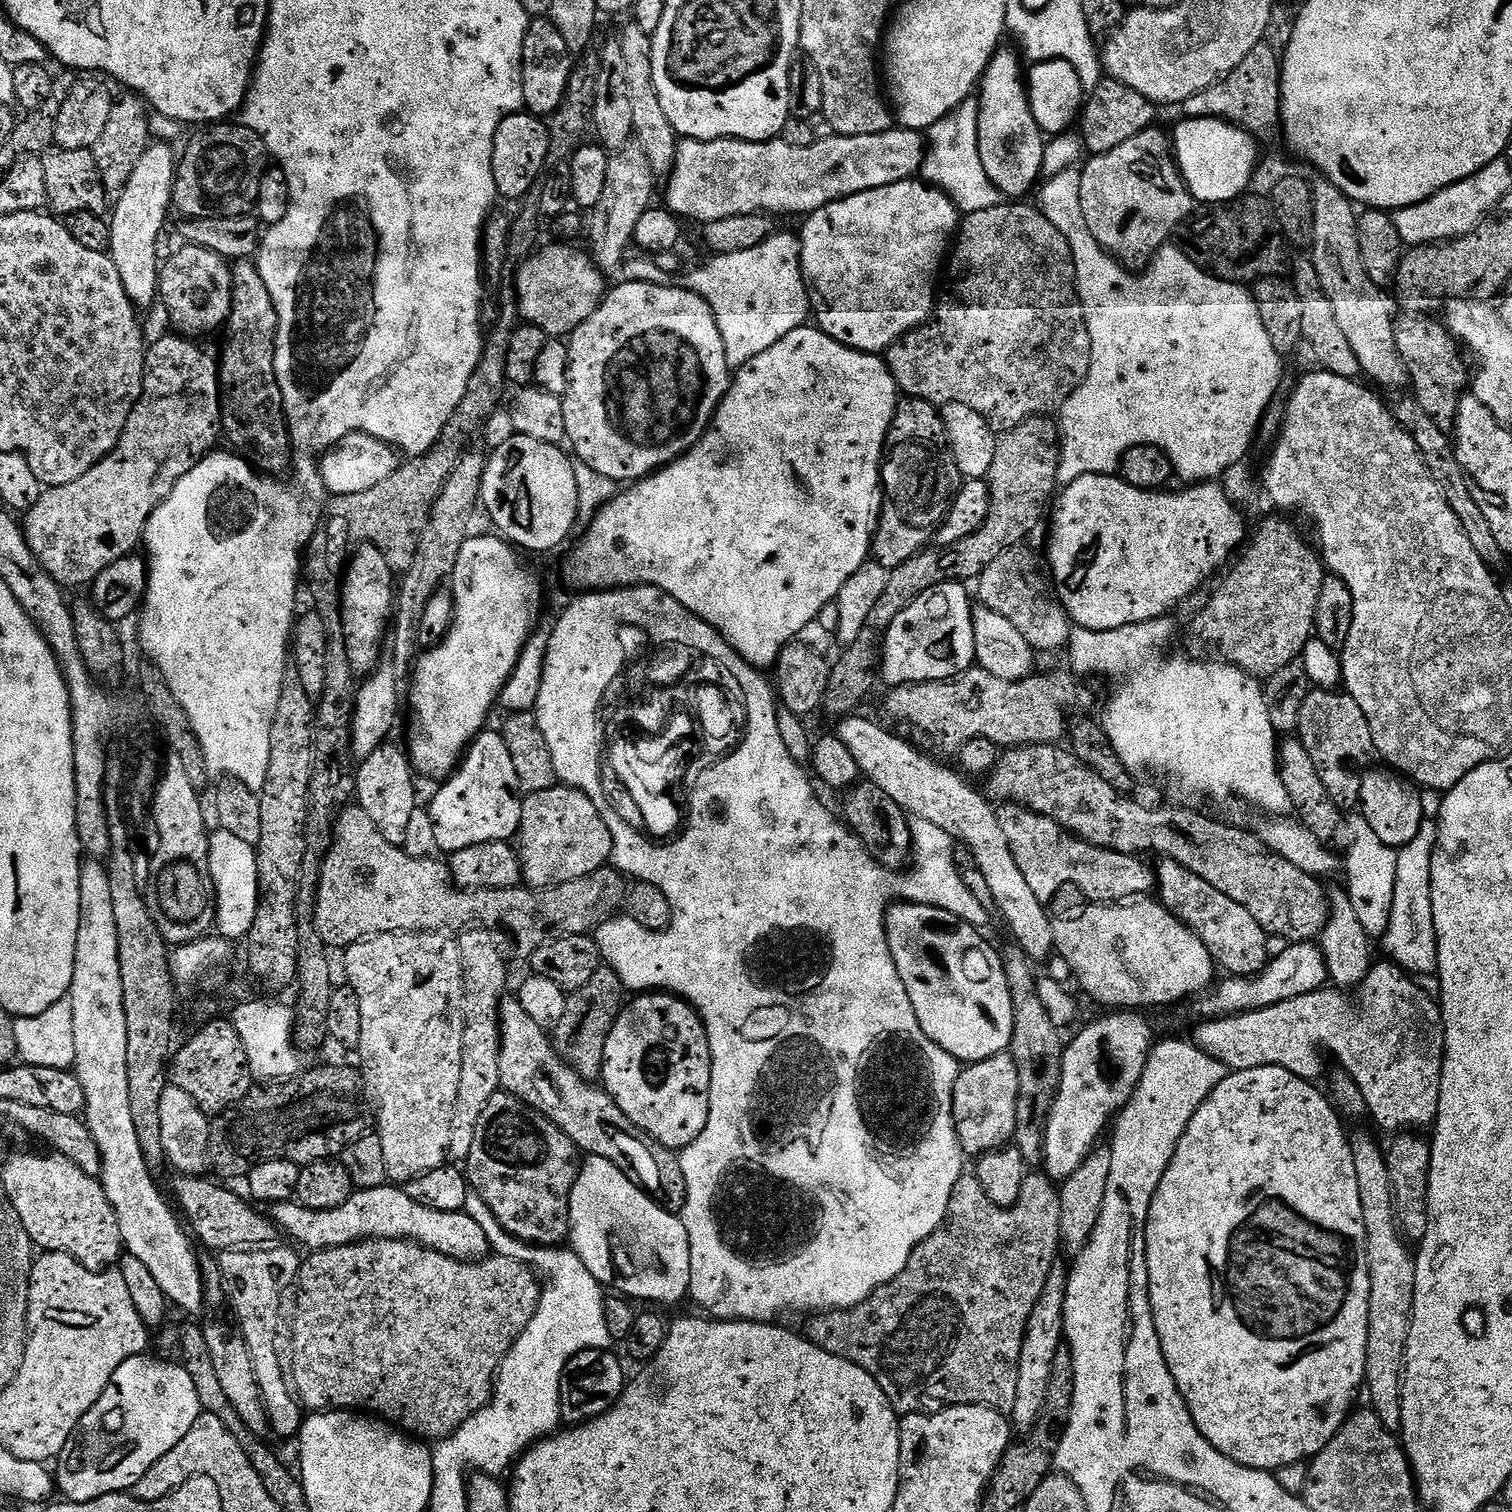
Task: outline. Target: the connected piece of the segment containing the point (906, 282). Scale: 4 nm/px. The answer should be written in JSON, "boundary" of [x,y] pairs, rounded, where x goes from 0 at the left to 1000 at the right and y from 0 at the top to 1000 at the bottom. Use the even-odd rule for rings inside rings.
{"boundary":[[[606,118],[597,119],[589,123],[583,123],[578,126],[573,126],[570,128],[565,128],[562,131],[552,132],[546,136],[544,136],[541,140],[536,141],[532,145],[534,146],[532,147],[532,151],[528,151],[528,153],[529,157],[529,175],[532,179],[532,188],[534,190],[536,206],[542,219],[547,221],[549,224],[552,224],[555,228],[560,230],[564,230],[568,233],[585,234],[587,233],[591,228],[597,226],[598,222],[601,220],[604,220],[608,215],[613,214],[620,200],[619,185],[621,183],[622,185],[623,175],[625,174],[626,167],[628,164],[628,159],[630,158],[636,145],[636,143],[633,138],[632,134],[625,127],[622,127],[621,124],[616,121],[609,120]]]}

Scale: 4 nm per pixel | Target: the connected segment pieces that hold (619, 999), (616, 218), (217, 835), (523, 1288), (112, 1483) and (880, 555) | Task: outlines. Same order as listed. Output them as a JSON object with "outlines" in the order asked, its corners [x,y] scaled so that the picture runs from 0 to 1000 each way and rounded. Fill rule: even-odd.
{"outlines":[[[[398,639],[381,656],[376,658],[374,663],[374,671],[372,671],[372,676],[369,676],[364,683],[365,690],[368,691],[368,696],[384,710],[386,714],[394,716],[397,714],[401,697],[401,687],[403,687],[403,681],[407,679],[407,674],[414,667],[414,654],[406,644],[406,642]]],[[[413,97],[407,102],[403,103],[403,112],[401,112],[401,126],[396,136],[391,138],[392,151],[389,156],[392,158],[390,169],[394,173],[397,180],[404,181],[409,178],[414,171],[415,161],[419,161],[419,149],[422,149],[422,144],[427,142],[427,139],[432,137],[431,119],[433,114],[430,110],[430,104],[427,104],[423,97]]],[[[144,547],[138,554],[139,557],[139,578],[143,587],[143,610],[145,618],[151,623],[161,622],[168,607],[172,596],[171,570],[169,562],[165,557],[160,557],[152,549]]],[[[237,820],[236,823],[229,823],[229,824],[224,824],[223,825],[216,825],[212,828],[206,828],[204,831],[204,833],[202,833],[198,837],[197,851],[195,853],[195,854],[196,854],[196,871],[193,873],[193,907],[192,905],[192,913],[194,916],[195,923],[197,924],[199,929],[206,934],[235,933],[239,935],[245,935],[247,937],[253,938],[256,941],[264,944],[265,947],[273,951],[277,951],[280,954],[290,954],[294,952],[296,950],[304,946],[306,943],[306,940],[308,940],[308,938],[316,935],[316,933],[319,933],[325,927],[325,921],[329,912],[331,901],[333,899],[334,897],[336,896],[336,894],[339,892],[341,886],[347,882],[348,877],[353,872],[353,869],[356,866],[356,861],[357,860],[357,855],[358,854],[358,845],[355,843],[353,839],[350,839],[349,836],[343,835],[340,832],[323,829],[321,831],[319,833],[301,833],[295,829],[290,829],[287,827],[280,825],[278,823],[274,823],[272,820]]],[[[101,896],[81,901],[67,925],[53,938],[53,944],[42,964],[42,971],[37,974],[37,981],[44,994],[60,993],[73,987],[89,985],[94,975],[101,971],[104,964],[112,962],[132,937],[131,919],[128,919],[121,901],[113,902]]],[[[603,263],[596,264],[595,267],[593,267],[593,273],[591,274],[590,281],[587,285],[586,301],[583,305],[583,309],[582,311],[582,319],[585,326],[585,335],[579,348],[579,354],[577,356],[577,364],[575,368],[579,372],[589,377],[591,376],[593,376],[594,374],[597,374],[597,372],[602,372],[602,369],[604,369],[608,365],[612,364],[612,363],[617,359],[620,349],[622,349],[622,345],[624,345],[626,343],[626,340],[628,337],[628,335],[631,332],[631,329],[636,324],[636,315],[635,314],[635,312],[634,311],[634,308],[632,308],[632,304],[630,300],[630,296],[627,294],[626,282],[624,281],[624,278],[622,276],[622,270],[620,269],[620,268],[612,266],[612,265],[604,265]]]]}

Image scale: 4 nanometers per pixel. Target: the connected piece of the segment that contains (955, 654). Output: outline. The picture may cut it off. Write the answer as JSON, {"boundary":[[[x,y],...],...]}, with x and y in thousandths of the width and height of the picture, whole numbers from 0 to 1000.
{"boundary":[[[637,386],[624,386],[612,390],[591,411],[587,415],[587,419],[583,424],[583,450],[587,454],[597,452],[609,452],[616,450],[628,450],[630,447],[636,446],[640,442],[646,439],[646,425],[644,425],[644,397],[640,395]]]}

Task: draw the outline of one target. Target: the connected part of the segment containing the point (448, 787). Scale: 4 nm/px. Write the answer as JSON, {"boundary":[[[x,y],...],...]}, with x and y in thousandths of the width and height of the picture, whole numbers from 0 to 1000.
{"boundary":[[[321,483],[310,493],[307,502],[304,508],[290,519],[291,521],[286,526],[286,532],[282,532],[284,544],[287,544],[287,554],[289,562],[298,565],[303,562],[308,562],[311,560],[323,558],[330,556],[338,556],[344,550],[345,544],[345,533],[347,532],[343,511],[340,510],[340,504],[337,502],[337,496],[335,496],[335,491],[330,483]]]}

